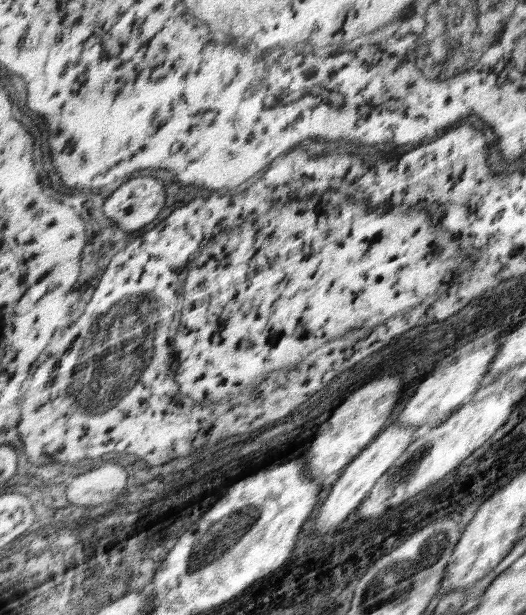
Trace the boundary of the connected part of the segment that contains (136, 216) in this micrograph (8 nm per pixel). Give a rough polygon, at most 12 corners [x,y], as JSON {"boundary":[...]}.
{"boundary":[[140,176],[104,210],[134,232],[164,208],[164,182]]}

